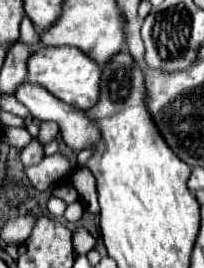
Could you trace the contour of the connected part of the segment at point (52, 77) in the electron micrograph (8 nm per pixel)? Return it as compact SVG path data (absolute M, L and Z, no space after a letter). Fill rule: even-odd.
M42 46L28 60L28 80L44 86L50 94L80 110L90 110L98 104L100 76L102 76L100 66L88 54L72 46L56 46L56 48Z

